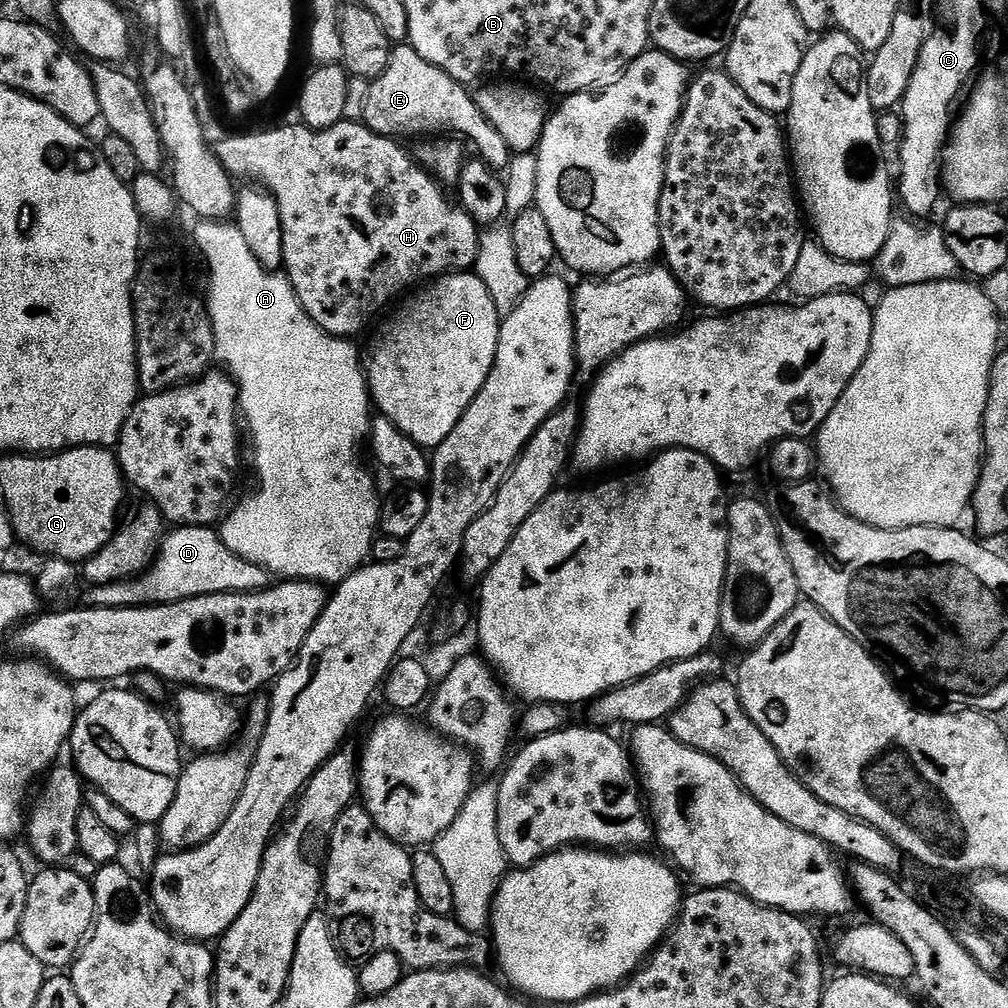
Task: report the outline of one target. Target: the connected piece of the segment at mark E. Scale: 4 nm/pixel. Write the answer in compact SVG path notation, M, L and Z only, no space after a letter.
M408 43L395 45L386 70L369 85L363 123L380 136L434 136L453 134L468 138L478 150L477 157L497 172L507 169L512 151L502 134L477 106L465 85L431 66Z

